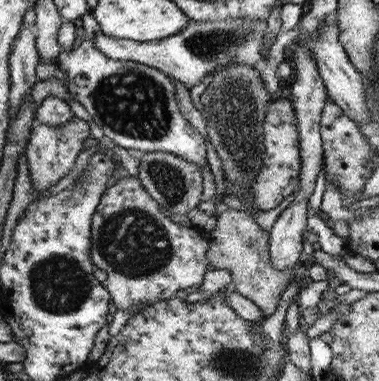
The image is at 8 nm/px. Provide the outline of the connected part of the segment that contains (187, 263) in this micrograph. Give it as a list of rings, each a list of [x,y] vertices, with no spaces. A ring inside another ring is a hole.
[[[137,176],[117,178],[109,183],[100,205],[92,218],[92,261],[96,267],[107,273],[105,284],[112,292],[113,302],[118,309],[143,309],[145,305],[157,304],[167,298],[174,297],[175,293],[187,287],[199,287],[204,283],[207,273],[208,249],[211,241],[209,233],[195,227],[185,227],[175,223],[167,217],[162,206],[148,193]]]

